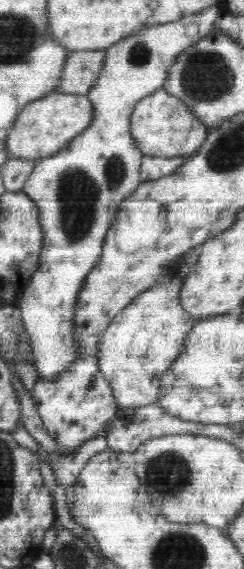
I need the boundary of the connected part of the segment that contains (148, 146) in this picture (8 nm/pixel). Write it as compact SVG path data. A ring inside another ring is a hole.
M164 88L142 98L131 117L131 133L143 155L174 158L195 154L208 136L208 128L176 95Z

